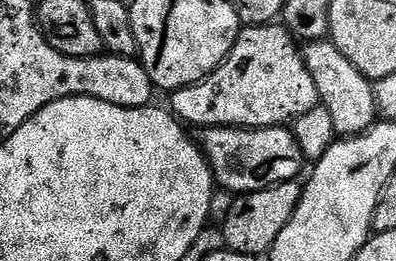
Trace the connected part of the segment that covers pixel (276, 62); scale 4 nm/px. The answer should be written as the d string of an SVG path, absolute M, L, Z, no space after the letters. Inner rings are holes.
M282 24L243 26L229 56L208 78L174 91L170 98L171 113L188 127L198 128L283 126L320 101L300 43Z

